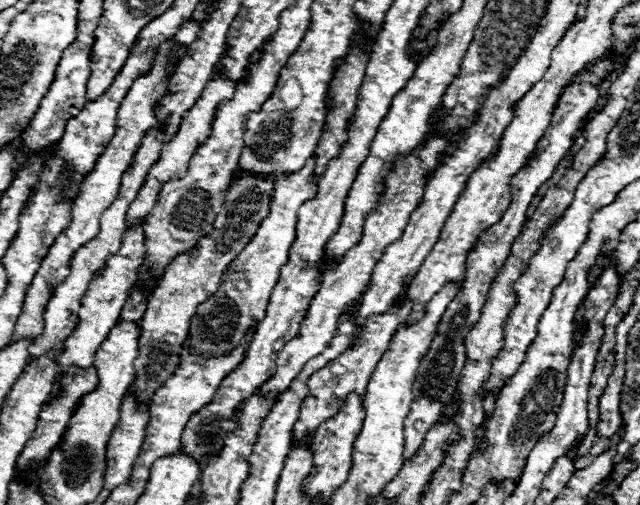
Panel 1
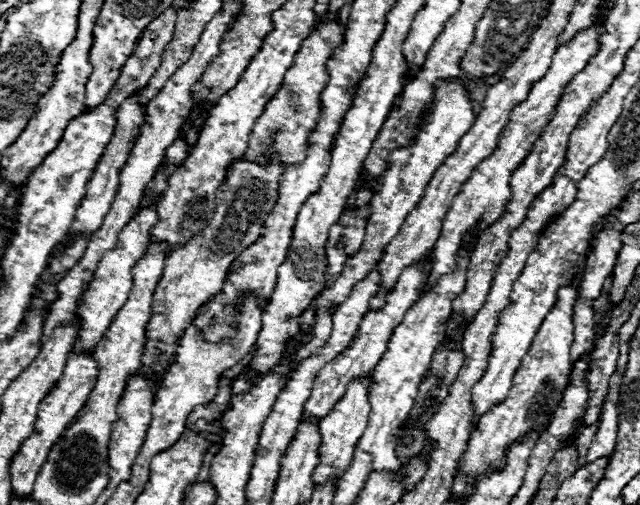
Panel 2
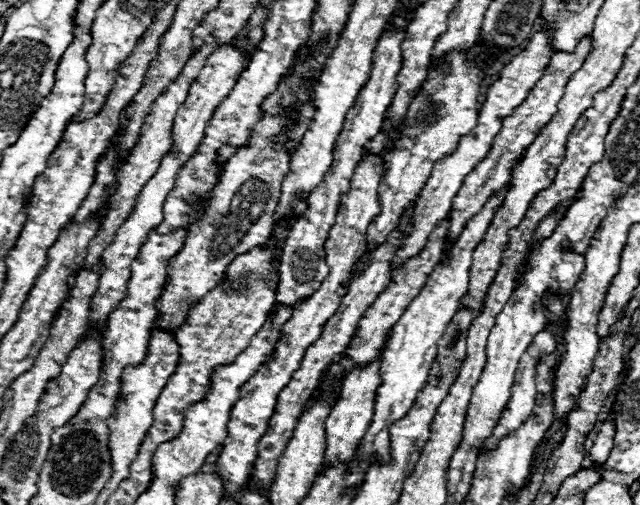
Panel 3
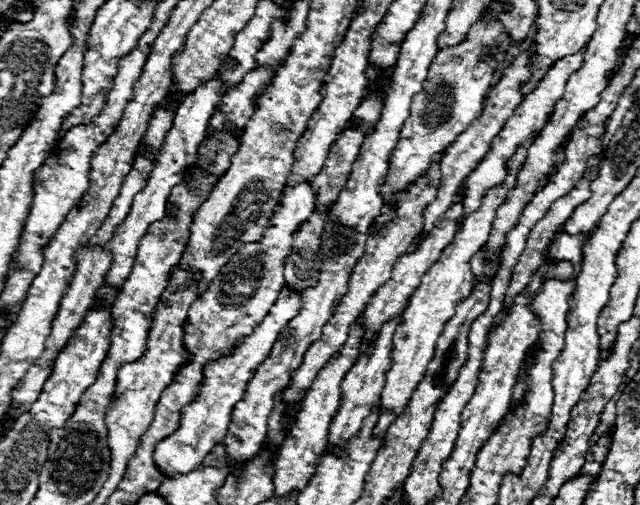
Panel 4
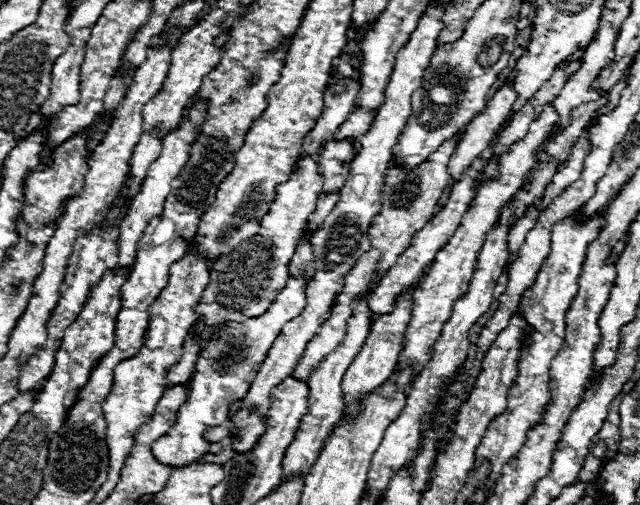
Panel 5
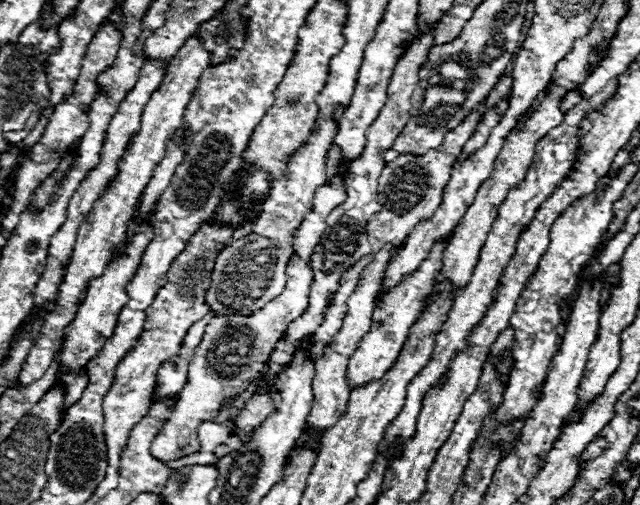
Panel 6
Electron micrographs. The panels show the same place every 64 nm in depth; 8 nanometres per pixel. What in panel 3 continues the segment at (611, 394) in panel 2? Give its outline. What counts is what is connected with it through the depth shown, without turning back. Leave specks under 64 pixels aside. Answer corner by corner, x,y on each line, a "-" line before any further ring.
610,416
610,418
602,424
602,430
598,432
598,436
596,436
596,440
594,440
594,446
590,448
590,458
592,458
592,462
604,464
604,460
608,458
612,446
614,446
614,416

